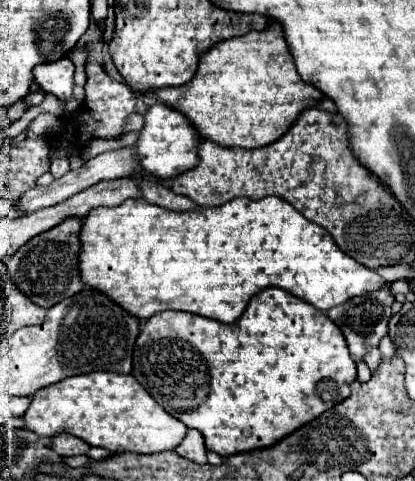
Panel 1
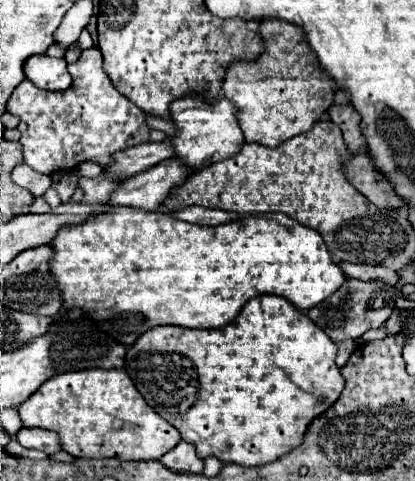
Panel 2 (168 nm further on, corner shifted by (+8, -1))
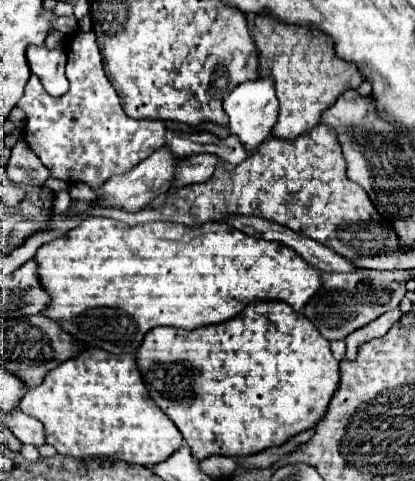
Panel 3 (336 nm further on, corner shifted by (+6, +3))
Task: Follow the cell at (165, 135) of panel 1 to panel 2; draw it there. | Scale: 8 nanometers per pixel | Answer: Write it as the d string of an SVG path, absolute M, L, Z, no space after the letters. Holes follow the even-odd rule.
M182 97L170 105L170 111L176 125L176 137L172 137L176 157L194 171L204 167L204 163L208 161L216 163L220 159L230 159L246 143L236 119L238 107L228 99L218 99L214 105L210 105L202 103L202 99L196 97Z

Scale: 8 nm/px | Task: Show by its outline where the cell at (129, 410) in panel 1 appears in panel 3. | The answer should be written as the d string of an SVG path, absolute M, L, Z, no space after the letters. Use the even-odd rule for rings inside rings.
M80 353L56 369L52 369L38 387L28 389L24 399L20 401L20 409L36 417L44 423L46 443L56 447L60 455L68 457L108 457L120 459L132 465L156 465L168 459L180 445L182 433L174 427L174 423L160 411L160 407L150 399L146 385L136 367L134 355L112 355L112 353Z

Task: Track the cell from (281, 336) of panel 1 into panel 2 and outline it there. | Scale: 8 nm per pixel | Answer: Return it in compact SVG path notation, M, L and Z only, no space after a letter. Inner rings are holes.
M258 295L254 299L250 299L244 309L240 311L240 315L226 327L222 329L184 329L184 327L154 327L150 331L146 331L144 335L140 335L140 339L128 349L126 353L126 363L124 369L130 375L130 379L134 381L136 389L142 393L142 397L146 399L146 403L160 415L164 417L170 425L174 425L178 429L178 433L182 435L184 441L192 443L196 447L196 455L200 459L206 457L218 457L222 463L236 463L236 465L264 465L274 461L280 455L286 455L288 451L292 451L292 447L298 447L304 441L304 433L308 429L308 425L312 423L314 417L322 415L330 405L334 405L334 401L340 397L342 389L344 389L344 377L340 373L340 367L334 363L336 359L336 345L332 343L332 339L328 339L328 335L324 335L324 331L320 331L320 327L316 327L306 313L298 311L290 301L286 301L284 297L276 297L276 295Z

